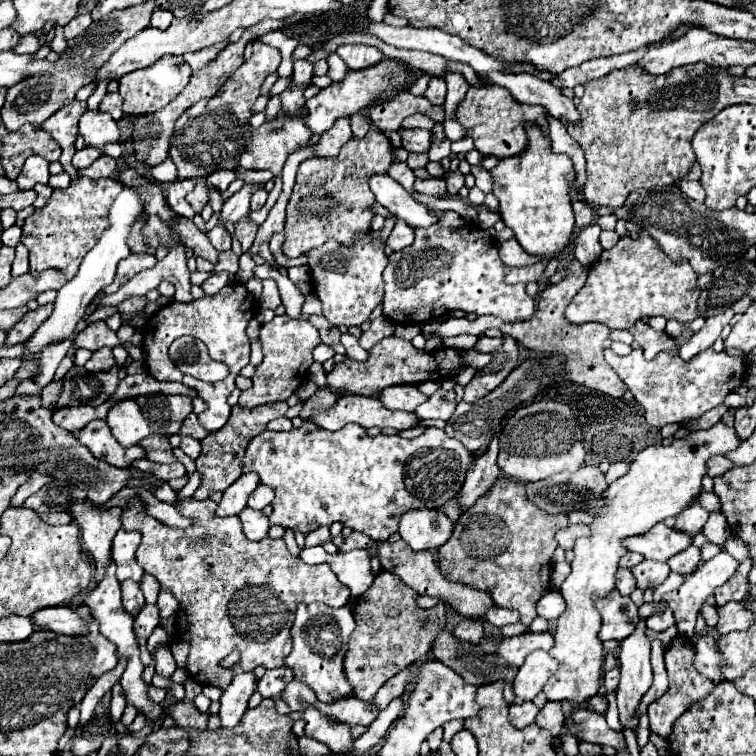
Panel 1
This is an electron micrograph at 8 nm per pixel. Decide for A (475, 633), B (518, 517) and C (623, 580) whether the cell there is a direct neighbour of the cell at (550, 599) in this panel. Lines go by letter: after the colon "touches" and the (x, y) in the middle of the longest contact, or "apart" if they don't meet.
A: apart
B: touches (539, 600)
C: apart

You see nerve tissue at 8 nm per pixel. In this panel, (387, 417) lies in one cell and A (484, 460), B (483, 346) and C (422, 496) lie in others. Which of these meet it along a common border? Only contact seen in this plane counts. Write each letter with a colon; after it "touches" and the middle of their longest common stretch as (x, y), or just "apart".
A: apart
B: apart
C: touches (339, 429)

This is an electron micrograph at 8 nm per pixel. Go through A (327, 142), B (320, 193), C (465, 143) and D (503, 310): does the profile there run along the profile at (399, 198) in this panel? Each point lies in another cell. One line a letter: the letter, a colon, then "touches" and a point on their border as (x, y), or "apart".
A: apart
B: touches (369, 185)
C: apart
D: touches (430, 224)

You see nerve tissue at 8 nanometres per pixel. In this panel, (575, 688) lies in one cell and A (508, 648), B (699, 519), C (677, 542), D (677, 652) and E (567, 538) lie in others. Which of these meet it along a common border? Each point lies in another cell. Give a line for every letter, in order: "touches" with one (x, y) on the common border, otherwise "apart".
A: touches (554, 643)
B: touches (685, 508)
C: touches (637, 534)
D: apart
E: touches (582, 536)

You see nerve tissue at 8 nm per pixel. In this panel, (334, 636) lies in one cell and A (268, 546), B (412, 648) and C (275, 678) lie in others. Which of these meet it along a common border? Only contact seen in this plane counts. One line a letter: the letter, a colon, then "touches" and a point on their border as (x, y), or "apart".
A: touches (294, 618)
B: touches (346, 654)
C: touches (289, 669)

